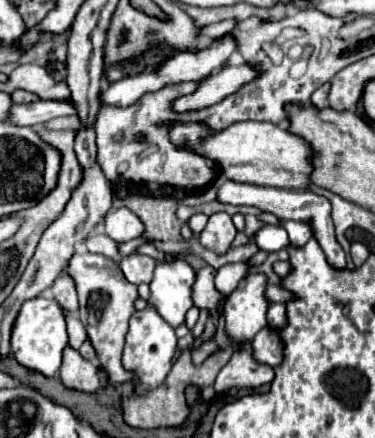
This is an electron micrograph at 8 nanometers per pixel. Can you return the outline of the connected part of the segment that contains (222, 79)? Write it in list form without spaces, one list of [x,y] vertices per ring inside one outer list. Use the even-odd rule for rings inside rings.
[[[225,65],[219,71],[211,73],[207,77],[207,81],[203,81],[203,85],[199,85],[199,89],[195,89],[195,93],[175,99],[175,105],[171,105],[171,109],[175,109],[175,113],[205,109],[207,105],[215,105],[215,103],[223,101],[223,97],[227,97],[227,93],[235,93],[235,89],[239,89],[239,85],[247,85],[247,81],[251,81],[251,77],[255,77],[253,65],[239,65],[239,67]]]

